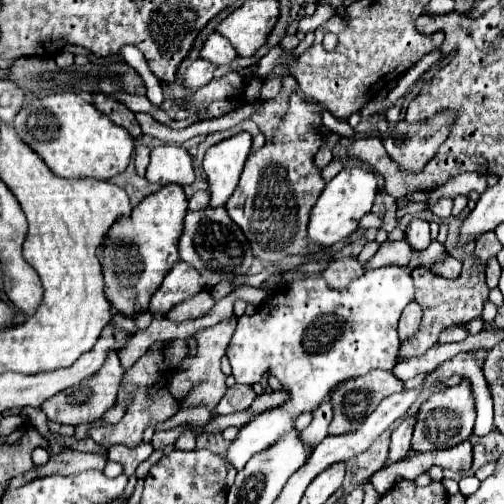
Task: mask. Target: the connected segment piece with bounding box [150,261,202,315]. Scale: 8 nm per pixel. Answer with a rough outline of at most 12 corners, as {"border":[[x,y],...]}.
{"border":[[178,261],[150,301],[166,315],[200,291],[198,271]]}

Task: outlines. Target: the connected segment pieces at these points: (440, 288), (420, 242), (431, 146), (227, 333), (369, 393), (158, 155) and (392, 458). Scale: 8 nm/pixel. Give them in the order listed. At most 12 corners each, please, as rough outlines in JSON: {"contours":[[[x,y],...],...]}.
{"contours":[[[474,257],[456,279],[412,269],[424,317],[400,341],[402,359],[424,355],[446,327],[466,325],[488,301]],[[412,219],[406,241],[422,251],[430,245],[428,221]],[[456,111],[422,123],[398,121],[384,139],[388,155],[410,171],[434,157]],[[236,317],[194,335],[196,357],[138,389],[120,423],[90,429],[110,449],[136,447],[148,425],[226,393],[220,359]],[[374,369],[330,395],[328,435],[354,431],[382,399],[404,391],[392,371]],[[178,145],[150,153],[146,179],[192,185],[192,157]],[[416,415],[396,427],[390,441],[388,463],[404,459],[410,449]]]}

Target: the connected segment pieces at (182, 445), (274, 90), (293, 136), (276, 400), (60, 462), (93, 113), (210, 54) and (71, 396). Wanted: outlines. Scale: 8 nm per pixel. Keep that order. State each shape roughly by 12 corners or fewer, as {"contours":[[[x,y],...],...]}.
{"contours":[[[190,431],[174,443],[182,451],[196,447],[196,435]],[[281,77],[266,79],[260,91],[263,100],[274,99],[281,90]],[[290,95],[226,211],[254,257],[306,243],[326,187],[322,107]],[[287,391],[264,392],[247,409],[260,413],[289,397]],[[62,451],[52,455],[38,475],[72,475],[104,469],[106,459],[96,453]],[[76,93],[12,123],[52,173],[108,181],[134,139]],[[220,33],[208,37],[202,59],[214,65],[232,63],[238,57]],[[124,367],[100,371],[46,399],[50,421],[92,423],[114,405]]]}

